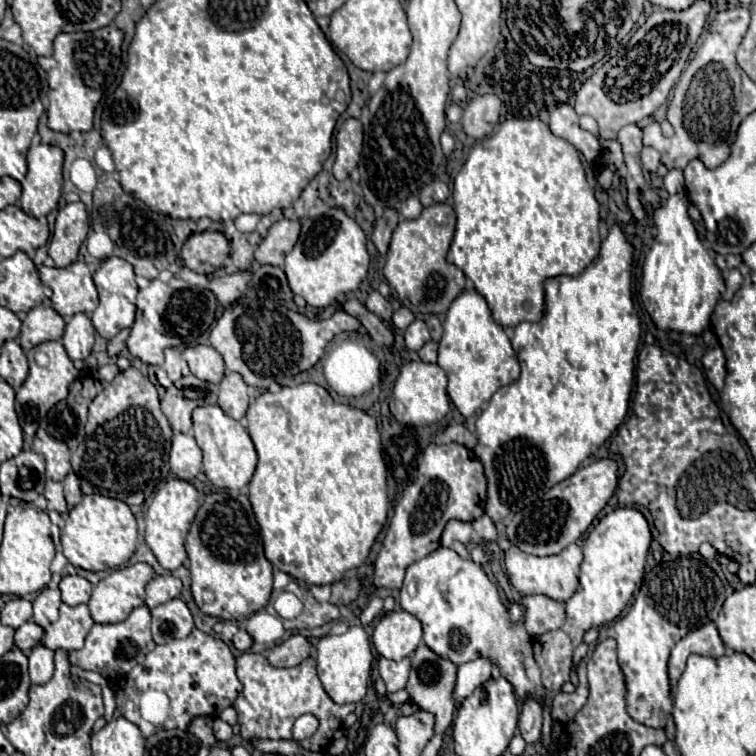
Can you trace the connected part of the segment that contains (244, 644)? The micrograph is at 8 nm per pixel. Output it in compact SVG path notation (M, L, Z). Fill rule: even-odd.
M240 628L240 630L236 632L236 636L232 638L232 644L234 644L236 650L246 652L246 650L250 650L250 646L252 646L252 638L248 636L248 632L246 632L244 628Z

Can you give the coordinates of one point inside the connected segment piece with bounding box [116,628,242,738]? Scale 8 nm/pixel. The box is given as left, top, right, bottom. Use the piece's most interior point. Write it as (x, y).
(197, 672)

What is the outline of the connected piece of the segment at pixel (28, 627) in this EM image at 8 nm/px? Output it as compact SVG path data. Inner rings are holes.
M28 620L26 624L22 624L22 626L16 630L14 642L16 642L16 646L18 646L22 652L30 652L34 646L40 644L42 636L44 636L44 630L42 630L36 622Z

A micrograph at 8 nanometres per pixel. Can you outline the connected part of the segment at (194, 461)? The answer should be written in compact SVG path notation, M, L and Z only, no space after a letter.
M174 434L170 450L170 470L182 480L192 480L202 470L202 450L192 434Z

